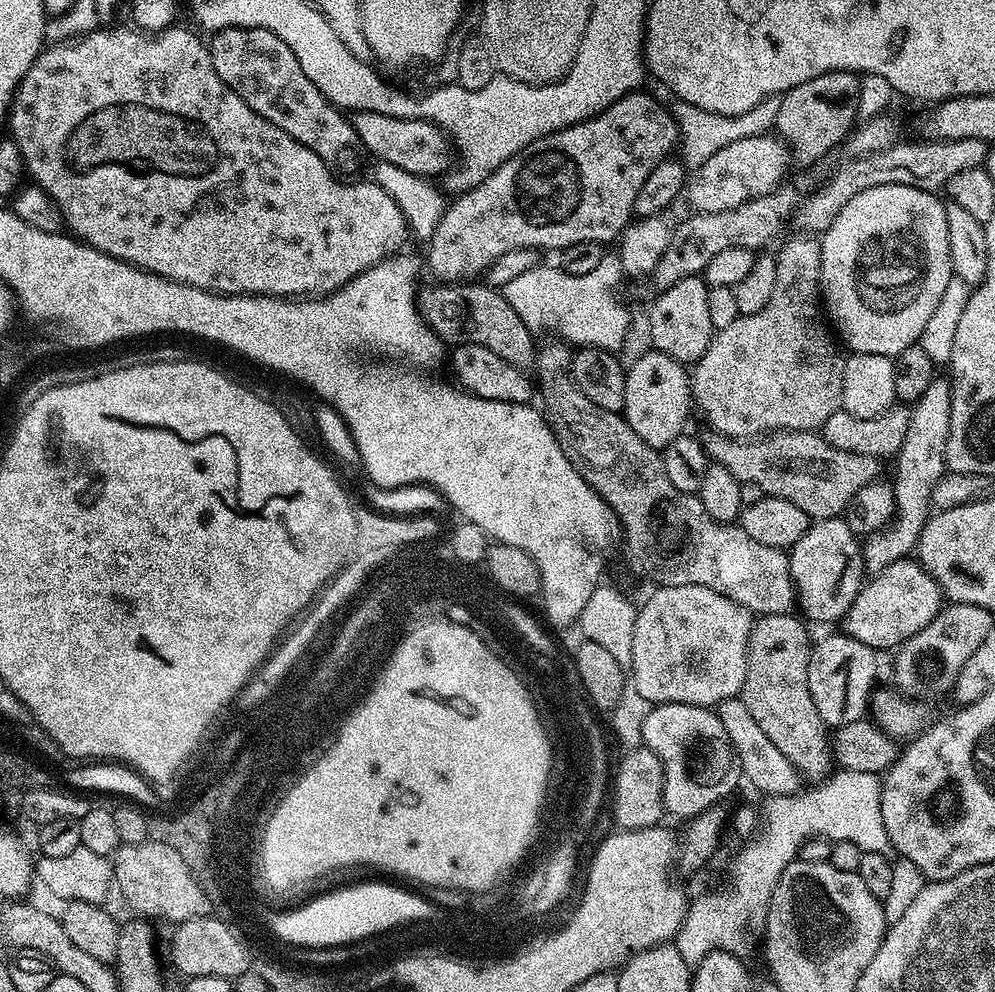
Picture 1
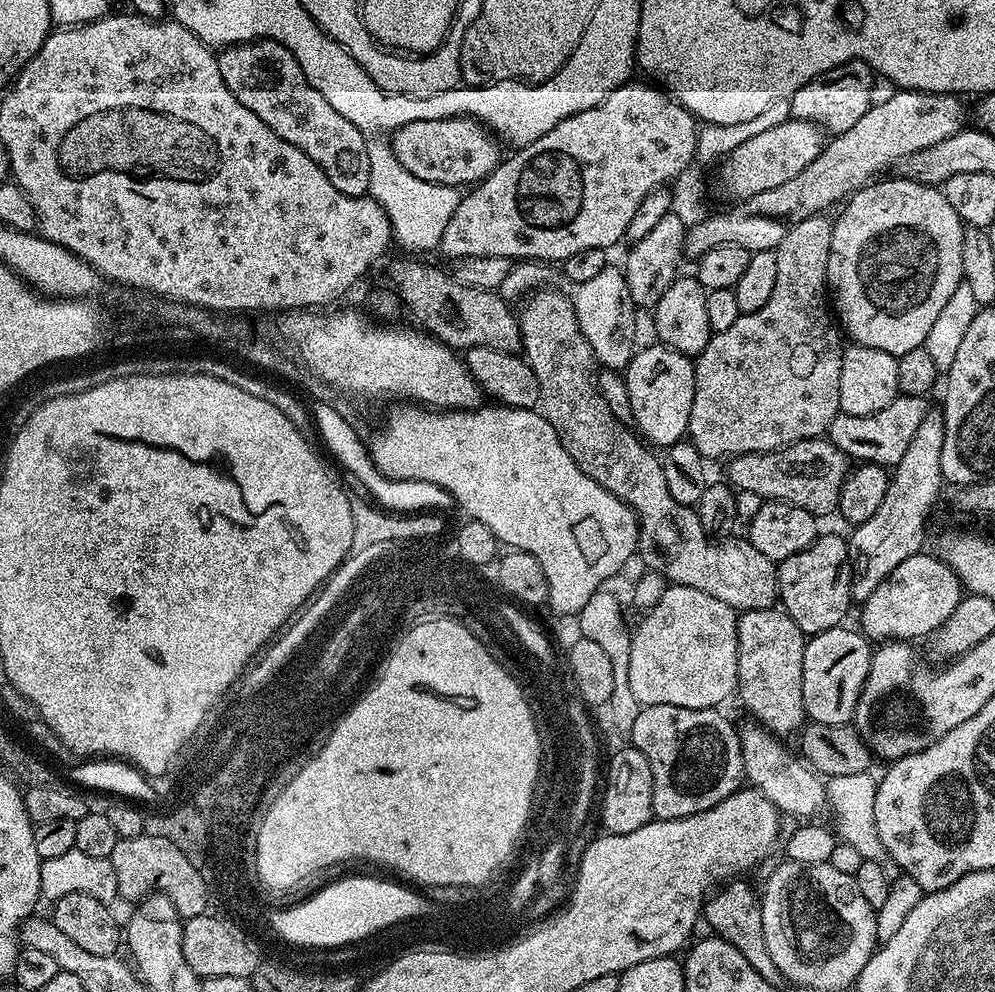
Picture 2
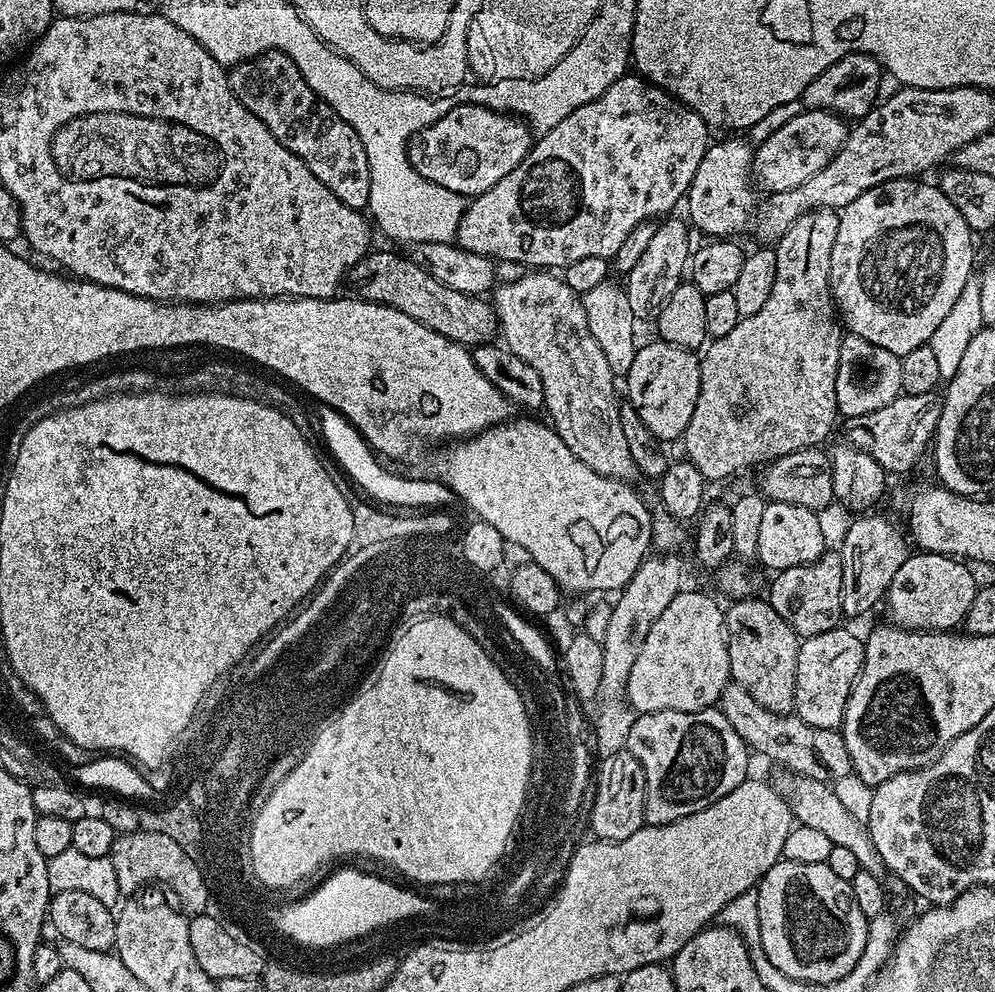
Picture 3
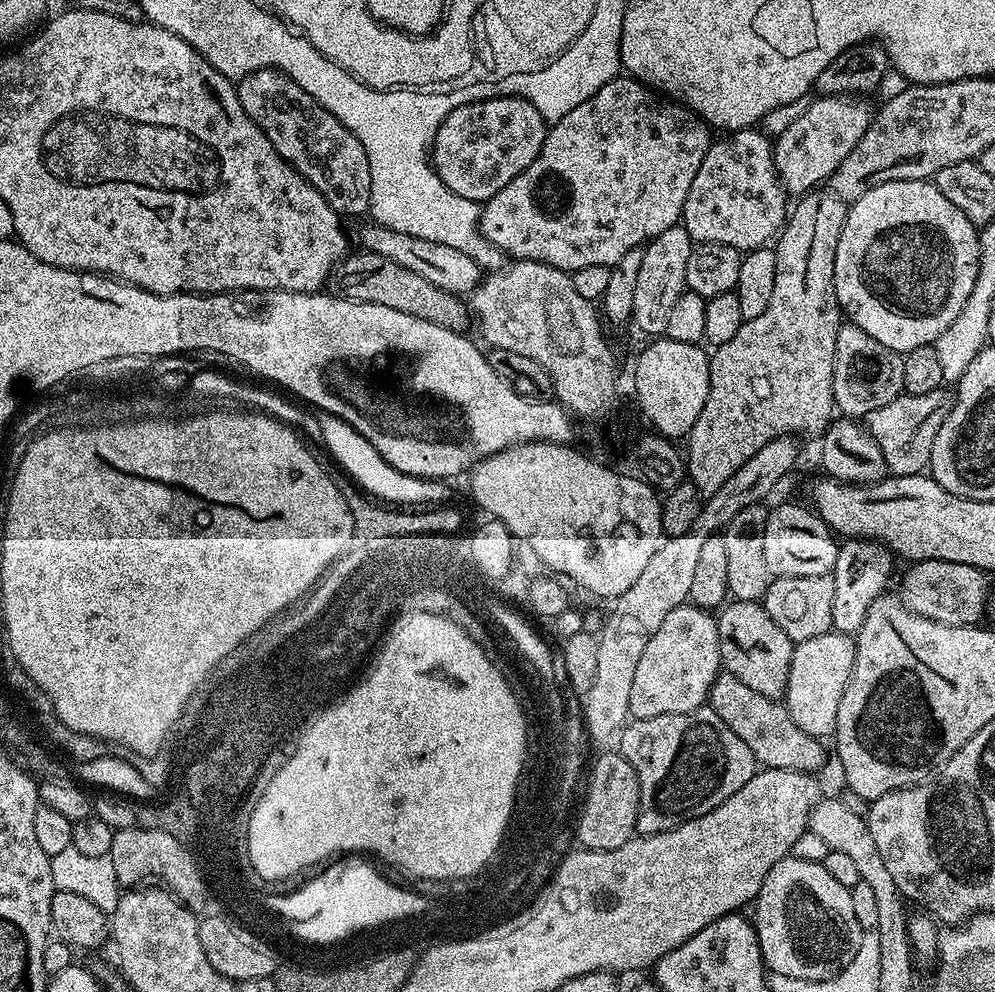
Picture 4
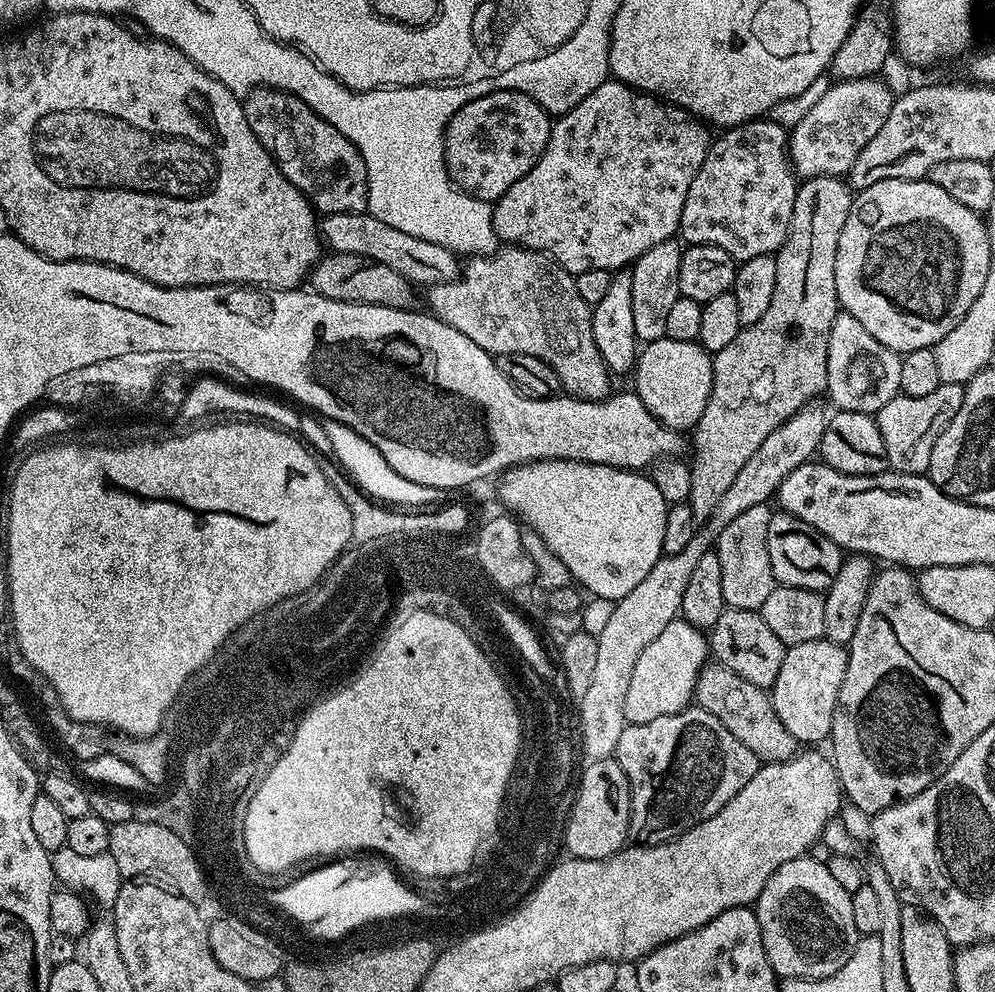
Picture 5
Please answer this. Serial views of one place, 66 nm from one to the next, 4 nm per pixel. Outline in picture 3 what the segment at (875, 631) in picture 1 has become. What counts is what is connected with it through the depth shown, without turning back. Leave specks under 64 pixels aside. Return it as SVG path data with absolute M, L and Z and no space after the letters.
M917 551L908 555L906 562L902 562L902 567L898 569L898 574L894 574L894 582L890 582L886 593L891 623L899 624L902 628L914 628L917 632L947 632L963 625L978 587L978 581L967 567L971 568L963 559L937 552Z

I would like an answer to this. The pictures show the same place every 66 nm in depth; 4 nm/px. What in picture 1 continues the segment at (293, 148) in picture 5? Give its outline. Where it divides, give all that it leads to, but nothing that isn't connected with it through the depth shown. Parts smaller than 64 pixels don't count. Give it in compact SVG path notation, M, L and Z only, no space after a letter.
M226 28L211 37L210 51L218 78L222 78L254 114L314 150L324 165L341 177L355 177L352 175L359 170L360 159L366 156L360 146L360 135L351 119L306 78L302 66L298 66L298 58L294 58L294 50L290 50L278 34L261 28Z

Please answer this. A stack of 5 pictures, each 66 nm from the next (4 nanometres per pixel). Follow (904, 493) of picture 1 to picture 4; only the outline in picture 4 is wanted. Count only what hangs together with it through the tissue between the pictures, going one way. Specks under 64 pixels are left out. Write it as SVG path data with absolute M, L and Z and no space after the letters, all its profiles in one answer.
M848 538L836 549L836 561L831 575L834 578L833 629L854 634L866 622L866 613L880 596L885 595L888 579L892 576L893 553L876 540Z

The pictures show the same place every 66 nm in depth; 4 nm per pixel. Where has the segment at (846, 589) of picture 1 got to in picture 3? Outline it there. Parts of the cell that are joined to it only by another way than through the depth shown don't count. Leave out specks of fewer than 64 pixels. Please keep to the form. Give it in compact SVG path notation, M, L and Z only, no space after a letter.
M828 550L814 562L803 564L802 566L790 566L786 570L775 573L771 577L772 585L768 588L766 599L774 610L782 617L782 622L786 622L795 630L797 636L807 638L814 634L826 634L826 630L834 630L841 627L842 613L840 603L842 602L842 558L839 551Z

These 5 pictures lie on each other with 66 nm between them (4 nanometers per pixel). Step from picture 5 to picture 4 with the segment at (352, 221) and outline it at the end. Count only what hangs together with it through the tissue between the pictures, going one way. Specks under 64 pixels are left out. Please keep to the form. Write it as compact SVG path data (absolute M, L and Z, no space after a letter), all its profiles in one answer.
M368 222L368 225L361 230L359 247L363 251L378 254L390 262L398 262L398 266L406 266L406 270L414 270L414 274L426 278L426 282L434 282L438 290L446 290L461 298L471 294L482 279L478 262L460 250L446 246L445 243L430 242L429 239L402 234L375 222Z

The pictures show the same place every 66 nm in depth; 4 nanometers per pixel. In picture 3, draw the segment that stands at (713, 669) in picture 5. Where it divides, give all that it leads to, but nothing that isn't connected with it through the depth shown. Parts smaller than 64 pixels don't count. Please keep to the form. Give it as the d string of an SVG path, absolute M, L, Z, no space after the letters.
M729 682L722 690L718 707L726 722L730 722L734 730L738 730L738 738L742 738L742 742L747 744L755 755L757 752L768 760L785 764L789 773L828 782L852 772L843 731L810 726L795 714L766 710L758 702L754 702L754 698L750 698L750 694L746 694L746 690L742 690L742 686L735 682Z

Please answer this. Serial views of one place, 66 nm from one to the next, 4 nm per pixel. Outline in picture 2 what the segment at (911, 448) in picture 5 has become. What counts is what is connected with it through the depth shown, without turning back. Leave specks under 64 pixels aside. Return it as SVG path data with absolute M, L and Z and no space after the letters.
M900 394L890 402L890 406L874 414L859 416L839 411L830 422L826 439L853 461L895 466L902 462L902 454L906 454L914 434L918 434L918 426L922 426L922 422L930 415L928 402L922 396Z

